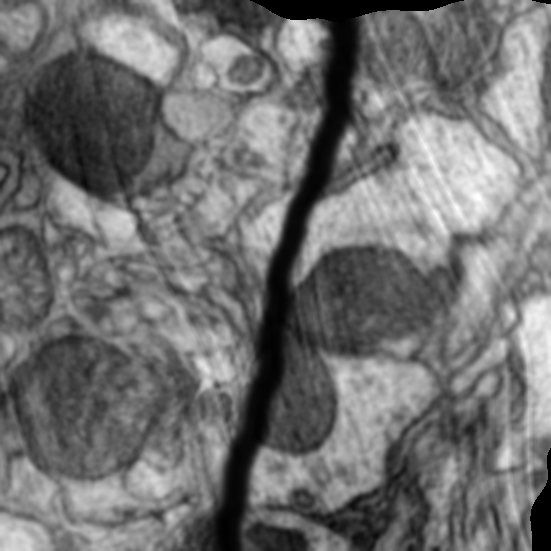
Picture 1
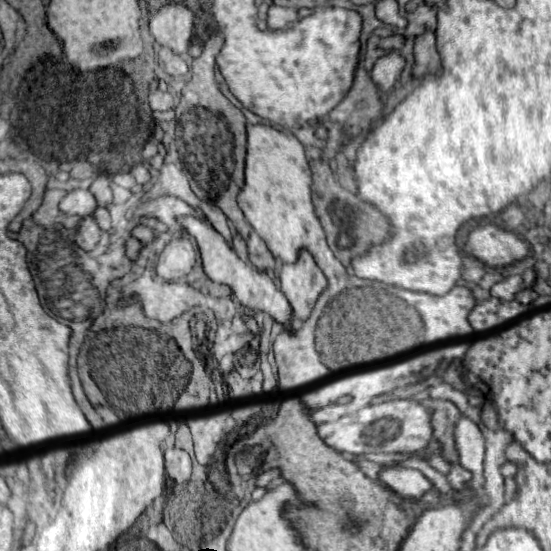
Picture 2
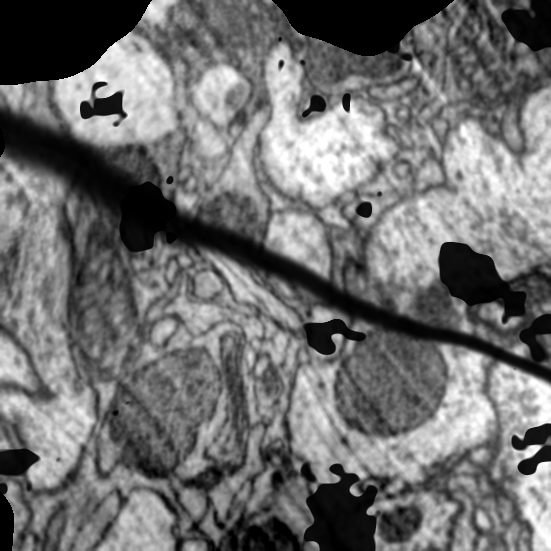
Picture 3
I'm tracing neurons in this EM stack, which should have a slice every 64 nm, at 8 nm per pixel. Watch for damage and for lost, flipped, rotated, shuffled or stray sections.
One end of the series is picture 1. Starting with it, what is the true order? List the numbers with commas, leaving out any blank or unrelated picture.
1, 3, 2

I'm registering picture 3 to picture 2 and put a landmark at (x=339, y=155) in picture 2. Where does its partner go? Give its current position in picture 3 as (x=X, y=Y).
(x=358, y=233)

